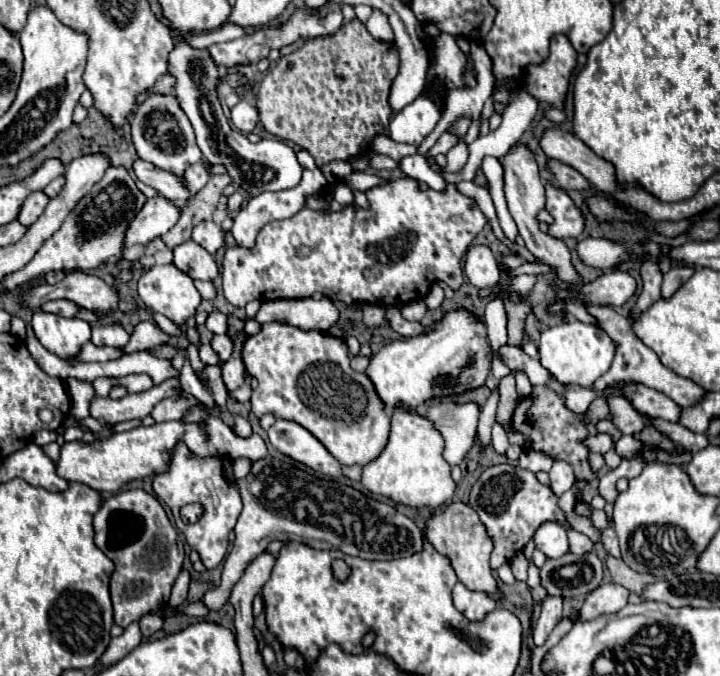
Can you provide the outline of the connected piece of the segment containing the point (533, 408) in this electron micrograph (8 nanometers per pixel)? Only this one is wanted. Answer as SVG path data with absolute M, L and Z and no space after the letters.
M533 387L533 393L529 397L519 399L511 419L511 427L529 437L529 445L533 451L541 451L555 461L567 461L573 467L577 479L591 481L597 477L597 473L589 465L589 447L585 447L585 439L589 437L587 425L583 423L585 415L589 415L593 425L597 425L601 419L611 419L607 399L597 397L585 413L573 413L565 407L565 399L551 387Z

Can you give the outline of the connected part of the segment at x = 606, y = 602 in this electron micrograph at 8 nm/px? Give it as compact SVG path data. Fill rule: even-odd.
M615 583L599 585L595 591L591 591L583 603L583 607L577 611L575 621L591 621L599 615L613 615L621 611L627 605L629 591L625 587L615 587Z

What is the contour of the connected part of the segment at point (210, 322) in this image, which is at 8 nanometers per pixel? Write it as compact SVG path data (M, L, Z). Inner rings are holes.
M213 311L211 315L209 315L209 319L207 319L207 329L209 331L213 331L213 333L227 333L227 315L223 315L223 313L219 313L219 311Z

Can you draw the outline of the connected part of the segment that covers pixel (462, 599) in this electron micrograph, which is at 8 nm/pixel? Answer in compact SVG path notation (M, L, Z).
M457 583L453 587L453 603L469 621L481 621L497 607L495 599L485 593L469 591L467 587L463 587L463 583Z

